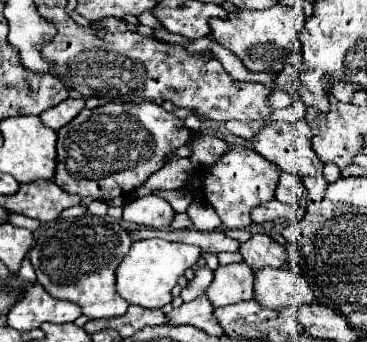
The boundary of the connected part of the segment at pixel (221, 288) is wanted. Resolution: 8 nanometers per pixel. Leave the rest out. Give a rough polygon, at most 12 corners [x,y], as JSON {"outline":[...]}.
{"outline":[[247,263],[219,267],[207,289],[213,307],[253,299]]}

